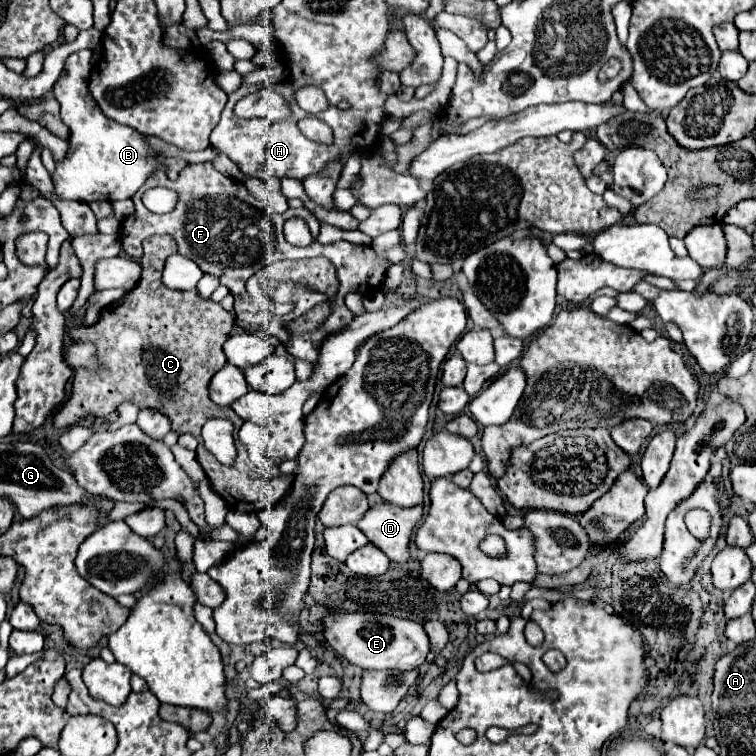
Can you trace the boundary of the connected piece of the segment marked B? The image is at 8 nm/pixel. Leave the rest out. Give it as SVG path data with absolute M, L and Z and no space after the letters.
M79 50L71 54L65 62L67 76L59 78L53 86L53 94L59 100L60 117L69 120L71 138L69 138L69 152L63 162L57 164L53 172L55 194L63 200L81 200L81 202L95 202L95 200L125 200L131 198L143 182L153 176L159 168L167 170L169 180L175 180L179 172L189 164L181 158L167 158L159 150L151 148L143 134L131 126L123 126L99 110L91 94L87 92L87 78L91 74L91 50Z

